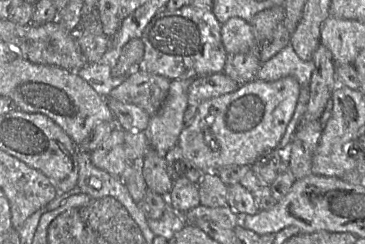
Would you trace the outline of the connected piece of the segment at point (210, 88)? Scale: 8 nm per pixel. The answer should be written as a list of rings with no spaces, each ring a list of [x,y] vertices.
[[[223,72],[206,74],[192,79],[188,91],[188,106],[184,115],[184,124],[194,119],[199,106],[208,99],[236,91],[240,85]]]

